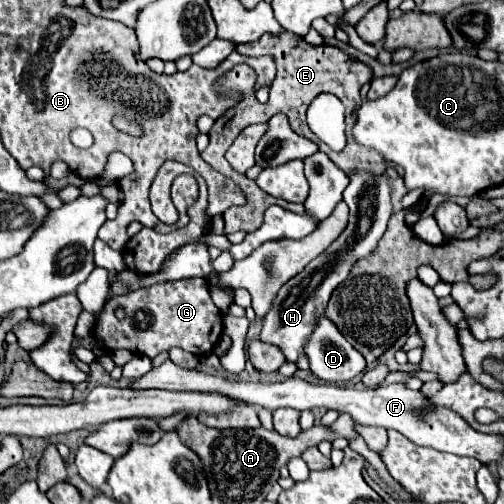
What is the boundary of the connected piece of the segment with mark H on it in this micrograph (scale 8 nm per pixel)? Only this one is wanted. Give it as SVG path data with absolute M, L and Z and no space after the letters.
M352 170L348 176L350 184L344 190L344 202L350 208L350 222L346 230L338 236L334 244L330 244L326 252L322 252L322 256L314 258L298 276L290 278L290 282L286 282L278 290L268 314L264 316L260 340L264 344L280 348L280 352L288 362L298 360L298 356L302 354L302 342L306 342L306 336L310 336L314 320L318 320L318 316L324 314L326 300L330 300L330 292L342 280L346 280L350 268L358 258L368 256L376 248L378 238L382 236L382 232L386 232L386 224L394 212L390 202L390 184L384 174L376 176L372 172Z

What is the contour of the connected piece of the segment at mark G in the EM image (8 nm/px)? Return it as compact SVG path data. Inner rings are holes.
M206 278L170 280L170 282L160 282L160 284L140 288L126 296L112 298L106 304L106 310L102 312L100 320L96 322L94 336L104 340L104 348L108 352L126 348L132 354L156 358L160 352L166 352L172 346L180 346L182 350L188 350L200 356L208 348L208 336L210 336L210 350L220 340L222 316L210 298ZM118 306L124 308L124 314L126 314L124 320L118 320L114 314Z

